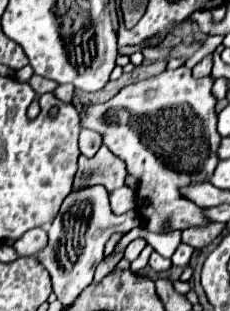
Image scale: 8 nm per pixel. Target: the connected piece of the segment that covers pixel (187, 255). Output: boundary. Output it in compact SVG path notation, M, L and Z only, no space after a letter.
M180 244L180 247L176 249L176 253L172 255L172 265L176 267L182 267L183 273L180 277L182 281L189 281L193 275L193 269L190 266L190 259L194 249L189 245Z

